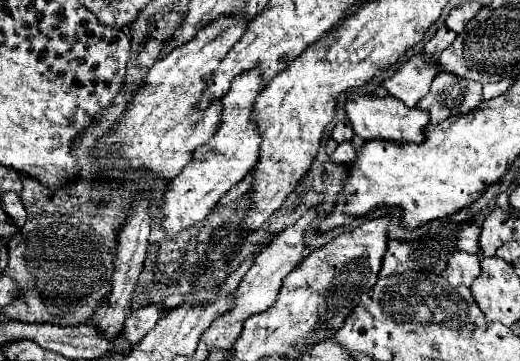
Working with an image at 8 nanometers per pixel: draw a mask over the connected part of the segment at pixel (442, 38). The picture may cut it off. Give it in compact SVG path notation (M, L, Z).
M439 27L437 29L437 33L431 37L431 41L425 45L425 53L441 53L443 49L447 49L453 41L455 41L455 33L451 31L451 29L447 29L447 27Z

